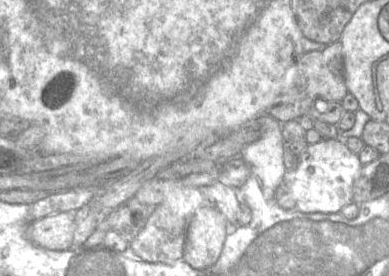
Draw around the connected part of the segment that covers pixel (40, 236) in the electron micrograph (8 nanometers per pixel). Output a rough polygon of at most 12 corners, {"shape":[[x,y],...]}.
{"shape":[[74,212],[30,222],[25,234],[41,248],[72,248]]}

